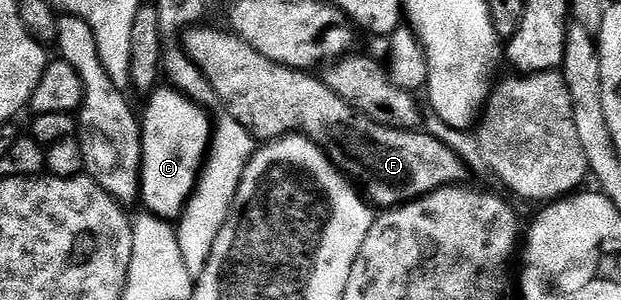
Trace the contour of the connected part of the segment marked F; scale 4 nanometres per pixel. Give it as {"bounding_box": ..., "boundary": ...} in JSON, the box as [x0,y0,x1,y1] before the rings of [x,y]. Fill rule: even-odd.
{"bounding_box":[183,24,469,208],"boundary":[[[197,24],[183,31],[184,55],[204,73],[204,79],[210,84],[210,88],[214,88],[216,102],[224,105],[221,106],[223,113],[238,120],[238,124],[242,124],[242,128],[246,128],[246,132],[250,132],[257,143],[275,142],[285,134],[303,134],[323,150],[340,173],[359,187],[363,197],[376,208],[402,206],[405,202],[413,202],[415,198],[426,196],[443,186],[455,186],[465,181],[469,167],[459,154],[455,154],[449,146],[432,134],[395,130],[382,124],[374,124],[374,120],[362,116],[357,110],[350,108],[346,100],[330,92],[330,88],[326,88],[324,81],[315,73],[295,70],[274,60],[266,60],[266,56],[262,56],[262,52],[254,52],[254,48],[246,44],[246,40],[227,29],[215,30],[208,25]]]}

